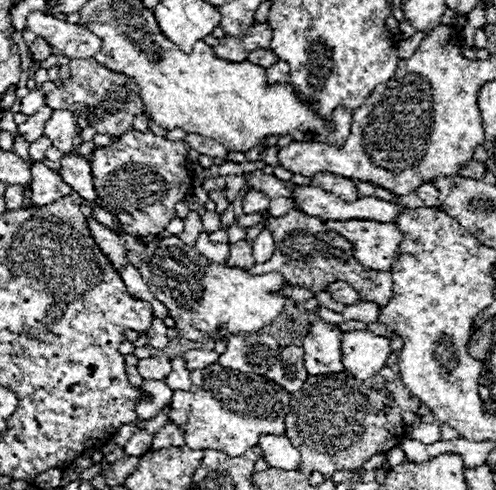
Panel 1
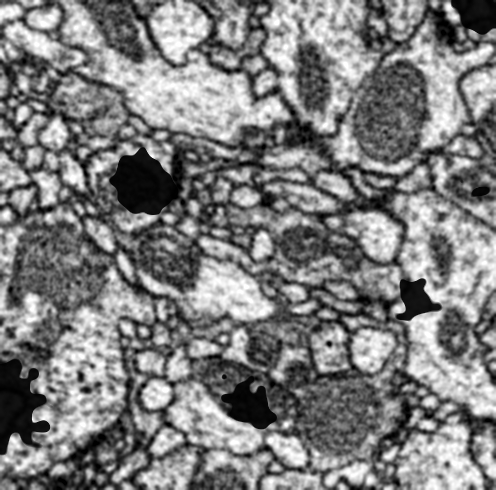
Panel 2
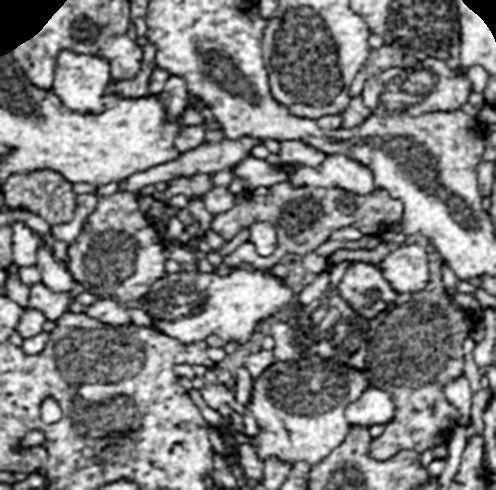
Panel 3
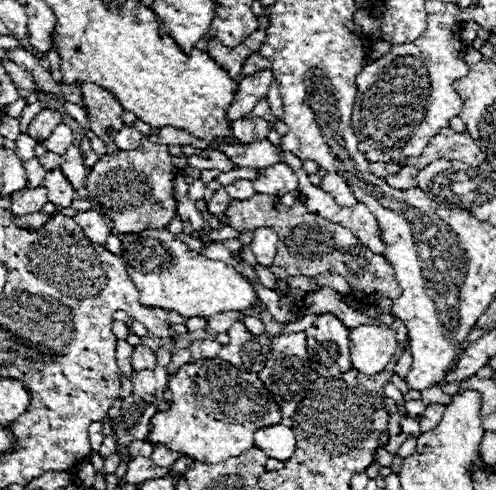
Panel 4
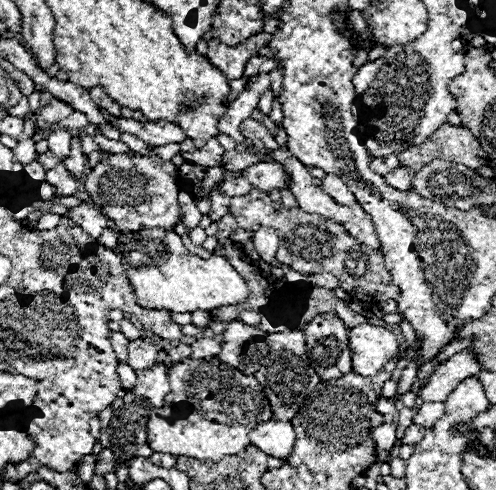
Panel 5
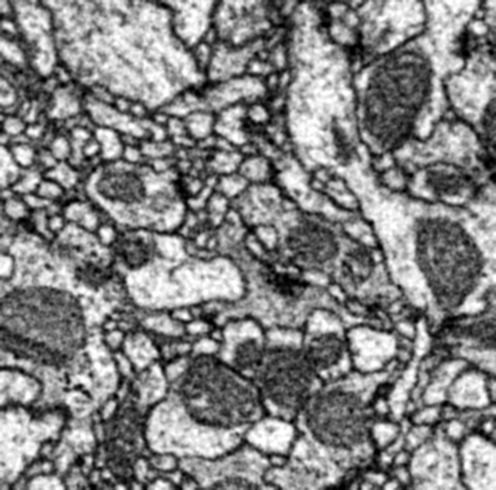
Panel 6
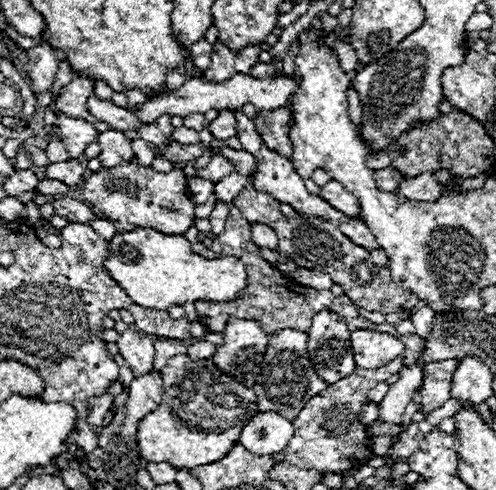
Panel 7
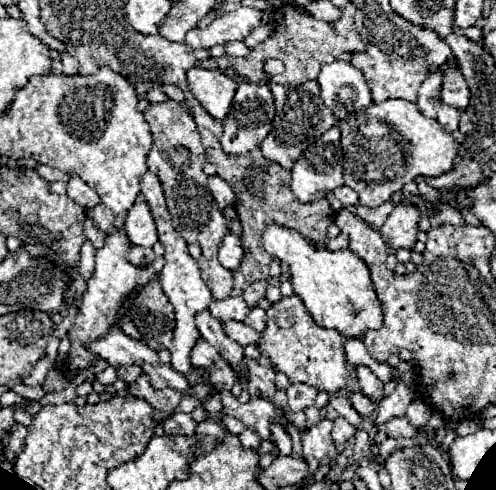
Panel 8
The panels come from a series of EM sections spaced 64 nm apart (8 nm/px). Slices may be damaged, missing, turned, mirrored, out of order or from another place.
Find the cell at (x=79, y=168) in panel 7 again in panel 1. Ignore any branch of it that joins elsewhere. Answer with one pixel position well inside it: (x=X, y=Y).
(x=46, y=187)

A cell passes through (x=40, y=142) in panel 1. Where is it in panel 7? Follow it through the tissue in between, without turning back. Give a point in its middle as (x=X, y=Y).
(x=23, y=181)

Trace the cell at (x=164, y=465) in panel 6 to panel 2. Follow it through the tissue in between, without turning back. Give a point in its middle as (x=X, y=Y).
(x=169, y=439)

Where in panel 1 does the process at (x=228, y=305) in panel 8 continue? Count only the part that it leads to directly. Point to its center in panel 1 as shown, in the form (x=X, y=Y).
(x=252, y=202)

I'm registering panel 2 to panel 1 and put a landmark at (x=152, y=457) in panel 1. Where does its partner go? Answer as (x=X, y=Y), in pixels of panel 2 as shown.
(x=156, y=453)

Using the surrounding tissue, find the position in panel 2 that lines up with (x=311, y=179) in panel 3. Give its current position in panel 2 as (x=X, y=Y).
(x=330, y=218)

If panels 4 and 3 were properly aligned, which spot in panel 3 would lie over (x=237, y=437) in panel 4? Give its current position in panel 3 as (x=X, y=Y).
(x=329, y=428)

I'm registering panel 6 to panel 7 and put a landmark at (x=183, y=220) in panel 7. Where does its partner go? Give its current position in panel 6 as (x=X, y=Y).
(x=179, y=217)

